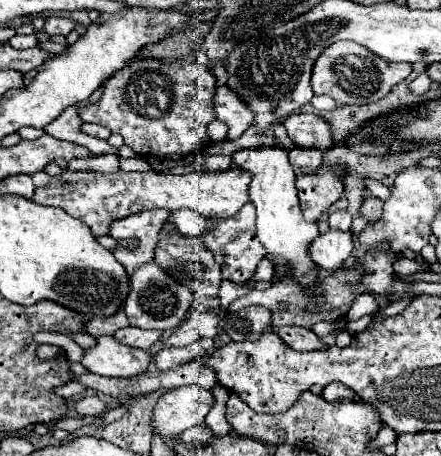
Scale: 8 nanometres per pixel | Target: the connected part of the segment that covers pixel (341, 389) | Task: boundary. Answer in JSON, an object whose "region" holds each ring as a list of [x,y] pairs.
{"region":[[[329,383],[323,389],[323,397],[327,401],[343,401],[343,399],[355,399],[355,393],[353,393],[353,389],[349,389],[343,383]]]}

